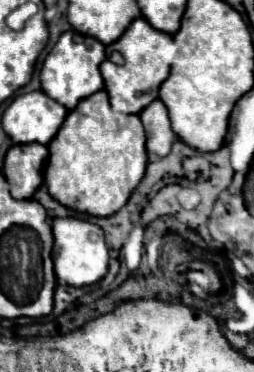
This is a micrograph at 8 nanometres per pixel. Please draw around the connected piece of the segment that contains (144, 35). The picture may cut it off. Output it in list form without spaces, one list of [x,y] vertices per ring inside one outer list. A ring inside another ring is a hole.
[[[144,18],[132,20],[128,30],[116,42],[106,46],[106,60],[100,64],[104,86],[110,96],[110,106],[124,114],[140,114],[152,100],[160,100],[160,84],[170,76],[176,58],[178,46],[174,42],[174,34],[152,30]],[[112,52],[120,52],[124,64],[112,64],[108,60]]]

